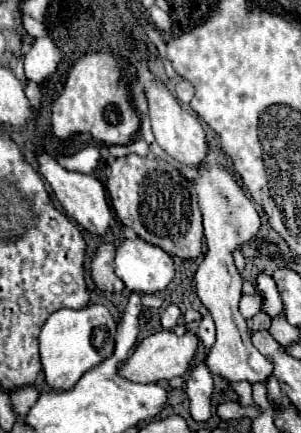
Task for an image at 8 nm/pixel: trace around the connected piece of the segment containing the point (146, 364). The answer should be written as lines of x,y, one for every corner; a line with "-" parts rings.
157,331
149,337
145,337
135,353
119,365
119,375
133,381
133,383
157,383
157,381
169,381
177,375
183,375
185,371
189,371
193,359
195,359
195,353
197,353
197,335
187,331
183,337
177,337
173,331

